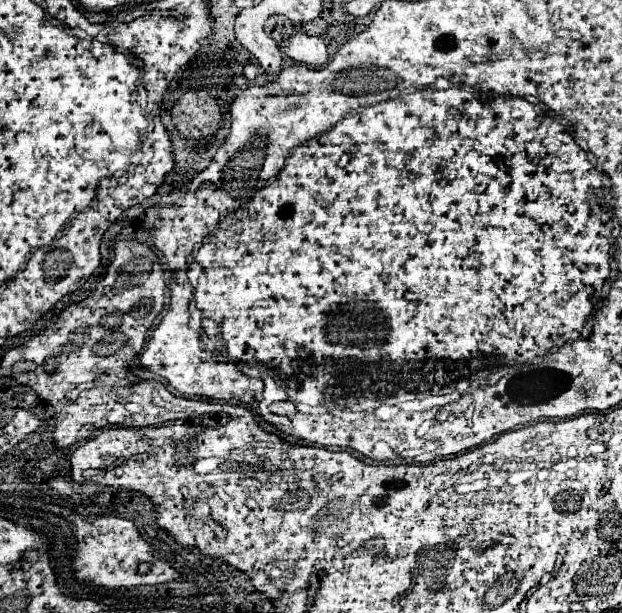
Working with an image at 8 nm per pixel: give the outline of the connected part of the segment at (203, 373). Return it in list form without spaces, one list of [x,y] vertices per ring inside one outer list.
[[[176,294],[174,296],[174,300],[168,304],[168,312],[160,320],[158,328],[152,332],[152,336],[148,340],[148,348],[140,354],[138,366],[154,372],[156,376],[162,376],[180,394],[202,396],[202,398],[210,398],[210,400],[240,400],[242,404],[256,408],[260,404],[260,402],[256,402],[256,398],[264,386],[262,380],[252,380],[248,384],[248,376],[244,376],[240,372],[238,364],[230,364],[230,362],[218,364],[216,356],[202,350],[200,334],[188,328],[190,300],[192,300],[192,294]]]

